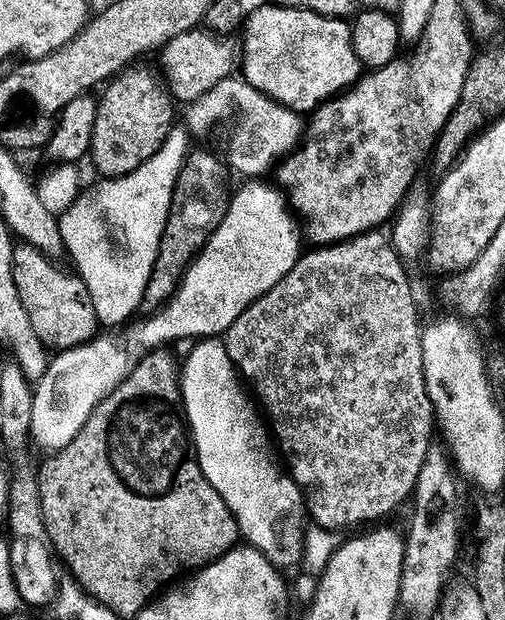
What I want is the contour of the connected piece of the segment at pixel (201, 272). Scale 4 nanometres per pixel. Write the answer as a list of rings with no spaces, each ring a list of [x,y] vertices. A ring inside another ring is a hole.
[[[245,181],[241,188],[232,192],[229,200],[229,208],[225,210],[225,216],[219,226],[213,230],[211,237],[203,245],[203,249],[189,263],[189,268],[181,278],[176,293],[169,302],[156,311],[146,314],[142,323],[134,327],[126,326],[122,335],[98,334],[88,343],[81,343],[77,347],[66,347],[58,350],[49,360],[48,366],[36,380],[33,387],[33,399],[31,409],[30,433],[32,444],[45,449],[47,453],[59,451],[66,447],[83,429],[87,417],[115,389],[125,380],[129,370],[136,365],[139,356],[150,349],[160,348],[162,345],[173,345],[176,339],[189,339],[197,341],[202,337],[217,337],[224,333],[271,285],[278,283],[303,254],[303,231],[295,218],[284,194],[272,182]]]

